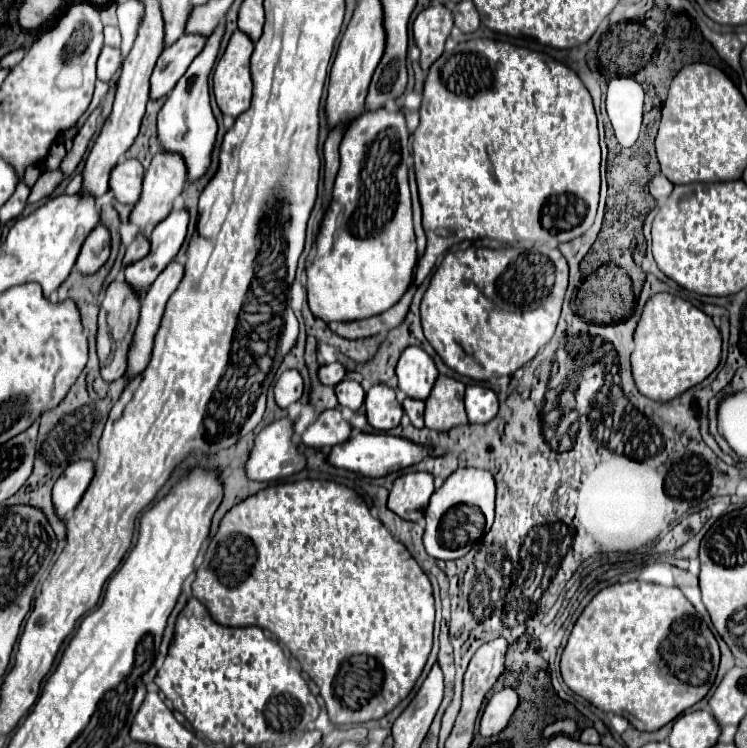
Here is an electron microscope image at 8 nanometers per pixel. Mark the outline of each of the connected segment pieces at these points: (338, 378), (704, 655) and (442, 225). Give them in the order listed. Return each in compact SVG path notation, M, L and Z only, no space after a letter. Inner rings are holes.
M332 362L332 364L324 364L318 368L318 380L324 386L336 386L338 382L342 382L346 376L346 366L342 366L340 362Z
M648 582L612 584L600 590L576 620L562 652L560 672L566 686L604 712L624 716L636 730L654 732L700 702L714 684L720 662L716 638L680 588Z
M476 38L460 42L452 52L444 52L428 70L424 82L424 96L420 106L420 126L412 134L412 148L414 148L414 172L418 182L418 194L422 204L422 226L426 232L427 245L424 256L418 260L414 282L422 284L422 280L430 274L436 260L451 244L460 244L462 240L480 240L490 238L498 242L520 242L520 240L540 240L540 242L570 242L582 236L594 222L596 208L598 208L598 192L600 192L600 144L598 144L598 126L596 114L592 106L592 98L582 84L582 80L566 68L564 64L556 62L548 54L540 54L528 48L518 48L500 40L490 38Z

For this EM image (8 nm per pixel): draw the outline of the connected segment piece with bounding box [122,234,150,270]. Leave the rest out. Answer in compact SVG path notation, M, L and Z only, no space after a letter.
M138 234L138 236L134 238L134 242L126 248L126 256L124 256L124 262L122 262L122 270L124 270L124 266L130 266L132 262L138 262L140 258L144 258L144 256L148 254L148 250L150 250L148 236Z

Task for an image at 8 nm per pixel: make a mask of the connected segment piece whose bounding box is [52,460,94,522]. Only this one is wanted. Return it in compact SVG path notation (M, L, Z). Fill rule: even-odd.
M80 460L68 466L68 470L64 470L64 474L60 474L60 478L56 480L52 488L52 504L54 504L56 516L62 522L80 504L92 476L94 476L94 462Z

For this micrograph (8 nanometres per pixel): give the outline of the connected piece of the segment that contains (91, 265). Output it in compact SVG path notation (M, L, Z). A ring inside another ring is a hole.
M98 224L84 240L84 246L76 260L76 268L82 274L94 274L108 260L108 256L110 256L110 234L102 224Z

